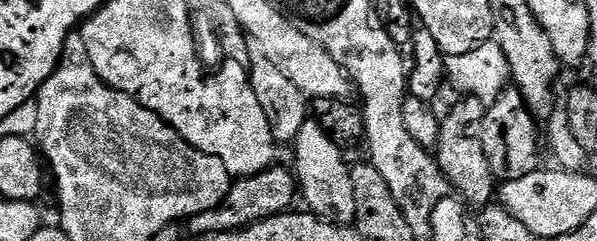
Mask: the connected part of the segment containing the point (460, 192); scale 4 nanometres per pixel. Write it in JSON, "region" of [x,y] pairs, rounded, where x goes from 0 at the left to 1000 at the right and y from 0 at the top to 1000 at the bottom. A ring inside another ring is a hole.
{"region":[[[786,398],[772,411],[754,461],[747,490],[739,494],[734,531],[734,602],[730,668],[742,730],[754,751],[762,809],[782,859],[806,863],[822,851],[831,822],[831,743],[824,697],[817,697],[817,647],[811,647],[807,593],[807,502],[814,477],[816,427]],[[734,635],[734,639],[732,639]]]}

